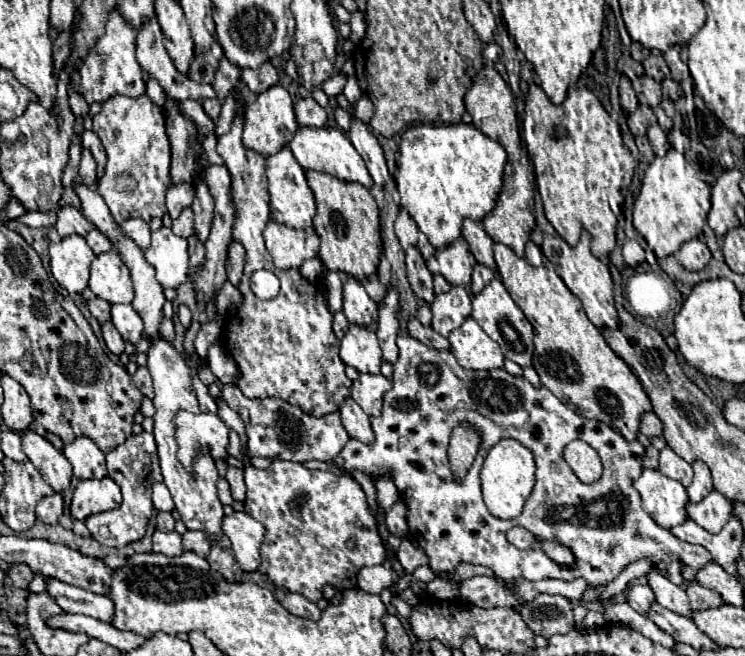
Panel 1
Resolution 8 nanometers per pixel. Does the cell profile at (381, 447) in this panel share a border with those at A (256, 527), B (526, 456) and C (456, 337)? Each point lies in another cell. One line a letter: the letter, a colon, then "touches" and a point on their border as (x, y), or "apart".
A: apart
B: touches (480, 478)
C: touches (470, 368)

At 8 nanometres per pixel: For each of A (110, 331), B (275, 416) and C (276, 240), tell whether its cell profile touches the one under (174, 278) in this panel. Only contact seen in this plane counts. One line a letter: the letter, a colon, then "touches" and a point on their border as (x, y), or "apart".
A: apart
B: apart
C: apart

